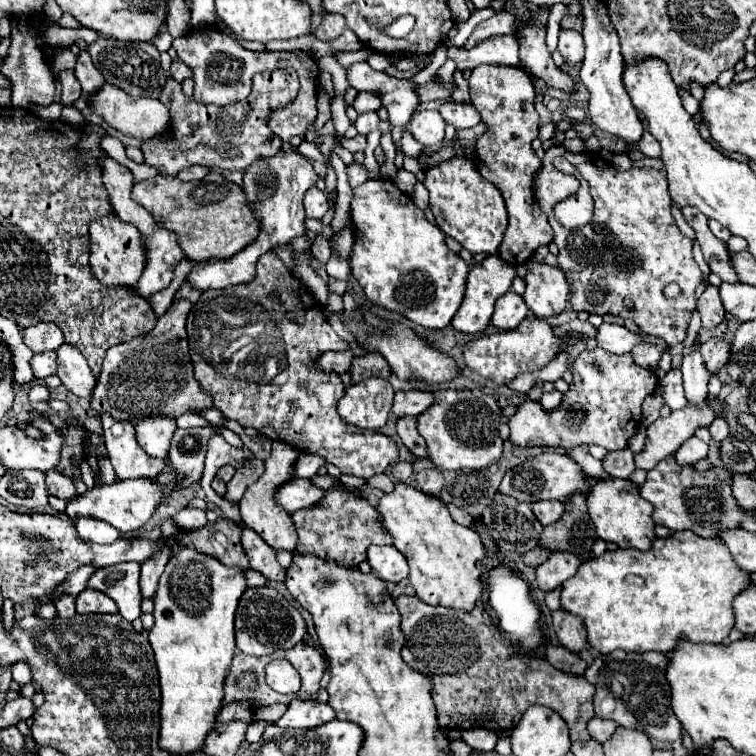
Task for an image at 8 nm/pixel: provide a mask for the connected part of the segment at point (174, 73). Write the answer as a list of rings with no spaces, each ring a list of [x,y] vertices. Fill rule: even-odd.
[[[172,60],[172,66],[170,66],[170,76],[174,78],[174,80],[178,80],[178,82],[182,82],[184,78],[190,78],[192,76],[192,72],[190,72],[190,68],[186,68],[186,64],[182,64],[182,60]]]

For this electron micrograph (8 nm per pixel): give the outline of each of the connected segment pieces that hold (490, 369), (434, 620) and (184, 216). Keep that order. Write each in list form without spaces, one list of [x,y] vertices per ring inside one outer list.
[[[526,316],[522,324],[508,332],[496,332],[490,336],[476,338],[464,346],[464,360],[466,366],[474,372],[478,372],[482,378],[488,378],[496,384],[508,384],[516,376],[526,372],[538,372],[542,370],[560,350],[572,348],[578,342],[582,342],[580,332],[566,332],[566,334],[554,334],[554,328],[536,316]]]
[[[398,596],[396,606],[400,610],[402,622],[400,630],[404,630],[404,648],[402,658],[404,662],[414,668],[416,672],[424,672],[432,680],[432,700],[436,704],[438,712],[438,726],[440,728],[488,728],[488,730],[512,730],[528,706],[540,704],[548,706],[554,712],[558,712],[564,722],[570,728],[572,740],[588,740],[586,722],[594,718],[592,708],[592,696],[594,686],[578,674],[568,674],[558,668],[554,668],[548,660],[534,658],[528,654],[522,654],[518,646],[510,644],[502,634],[502,630],[492,622],[490,614],[484,608],[474,608],[470,612],[466,610],[454,610],[446,606],[430,606],[424,604],[418,596]]]
[[[210,172],[204,180],[182,182],[174,176],[156,176],[134,184],[132,200],[152,212],[158,226],[178,234],[186,258],[210,260],[226,258],[258,238],[260,220],[250,208],[244,188],[224,178],[220,172]]]

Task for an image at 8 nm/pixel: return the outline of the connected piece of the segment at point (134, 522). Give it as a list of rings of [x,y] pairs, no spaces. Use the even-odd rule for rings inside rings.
[[[136,478],[136,480],[122,480],[122,482],[114,482],[110,486],[94,486],[92,490],[82,494],[82,500],[74,500],[68,502],[66,506],[66,514],[74,520],[76,516],[94,516],[100,520],[106,520],[108,524],[112,524],[114,528],[118,528],[122,534],[126,532],[136,532],[140,530],[154,514],[156,506],[162,502],[162,498],[168,494],[166,488],[172,486],[172,490],[180,490],[180,486],[176,484],[176,478],[170,484],[160,482],[160,478],[154,480],[146,480],[146,478]]]

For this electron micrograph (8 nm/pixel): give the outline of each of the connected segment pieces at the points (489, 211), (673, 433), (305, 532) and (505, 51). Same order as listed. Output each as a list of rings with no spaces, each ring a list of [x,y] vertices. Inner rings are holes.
[[[454,156],[426,168],[424,186],[430,192],[430,210],[434,212],[436,224],[446,236],[460,242],[472,254],[498,254],[498,246],[508,224],[508,214],[498,188],[480,176],[472,160]]]
[[[708,398],[702,410],[690,408],[688,404],[684,410],[672,412],[668,418],[658,418],[646,430],[644,450],[640,454],[634,454],[636,468],[652,470],[660,460],[674,454],[682,442],[694,436],[694,430],[698,426],[710,426],[722,408],[724,404],[720,400]]]
[[[328,488],[322,500],[310,508],[294,512],[292,520],[298,530],[296,552],[300,556],[312,554],[316,558],[334,560],[344,568],[356,568],[366,560],[366,548],[370,544],[392,544],[390,534],[378,522],[378,510],[366,498],[354,496],[342,488]]]
[[[514,34],[508,36],[492,36],[474,48],[448,48],[448,58],[456,62],[458,70],[476,68],[480,64],[504,64],[504,66],[518,66],[518,40]]]

